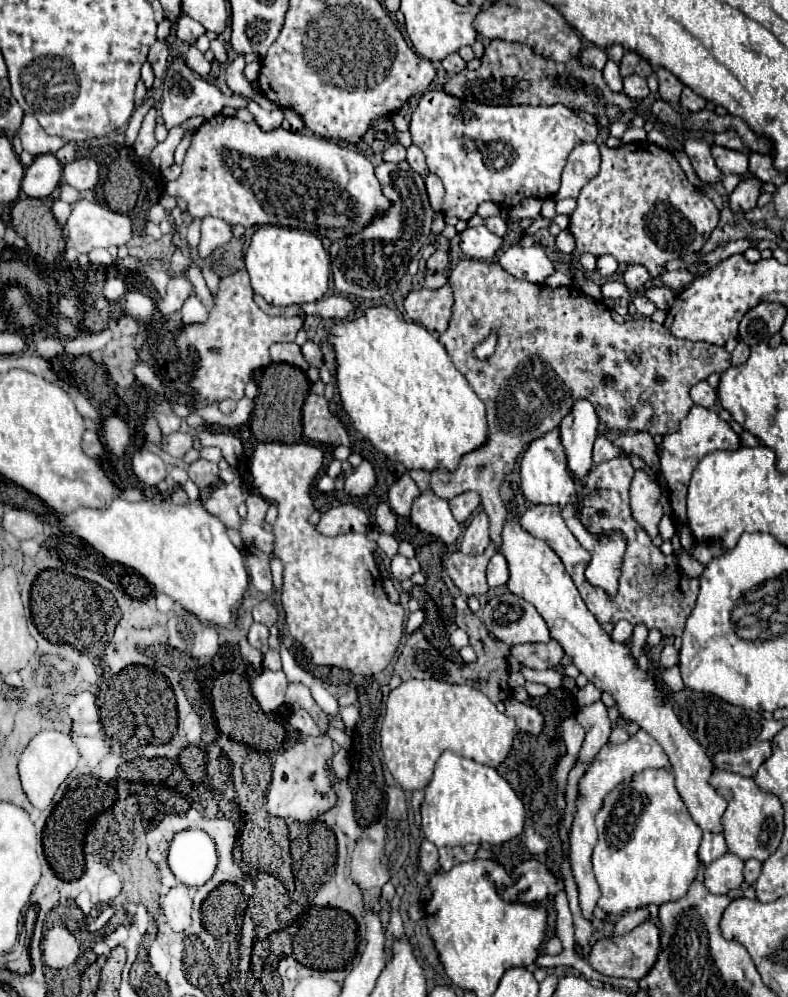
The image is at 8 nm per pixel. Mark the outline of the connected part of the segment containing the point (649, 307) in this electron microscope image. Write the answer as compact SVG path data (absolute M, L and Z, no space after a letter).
M641 294L633 298L633 304L637 306L637 312L639 312L639 314L643 314L643 316L651 316L651 314L657 310L657 308L655 308L655 304L653 304L649 298L641 296Z

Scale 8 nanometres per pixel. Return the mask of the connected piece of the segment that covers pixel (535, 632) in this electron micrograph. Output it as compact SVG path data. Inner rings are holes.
M511 592L493 596L487 602L483 622L497 640L509 646L551 640L549 628L535 606Z

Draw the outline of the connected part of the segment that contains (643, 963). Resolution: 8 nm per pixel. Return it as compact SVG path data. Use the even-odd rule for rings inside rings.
M647 920L647 922L639 924L639 926L635 926L631 932L623 934L623 936L609 936L609 938L597 940L595 946L591 948L591 954L589 954L587 962L591 964L593 970L601 972L603 976L639 980L655 964L657 952L659 952L659 928L655 926L655 922Z

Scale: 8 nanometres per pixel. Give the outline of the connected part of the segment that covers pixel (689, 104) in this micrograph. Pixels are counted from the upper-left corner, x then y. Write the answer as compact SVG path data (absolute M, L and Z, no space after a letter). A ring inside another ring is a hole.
M683 88L683 92L681 92L681 106L685 108L685 110L689 110L689 112L699 112L699 110L703 110L705 108L705 98L701 98L701 96L697 96L691 88Z

